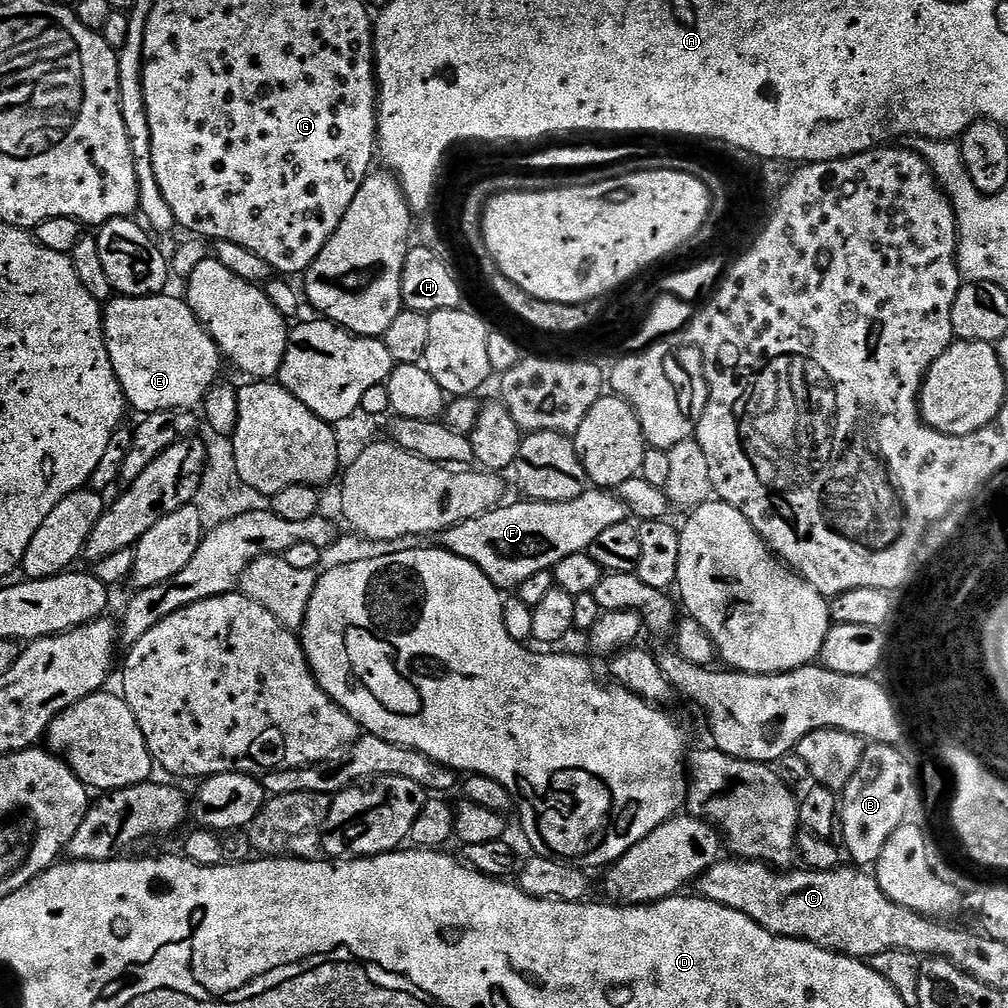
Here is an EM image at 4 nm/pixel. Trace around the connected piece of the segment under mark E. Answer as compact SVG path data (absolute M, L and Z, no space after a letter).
M161 294L159 296L122 296L103 305L104 345L110 354L114 374L124 391L125 401L140 414L162 410L195 409L203 405L204 395L221 379L222 357L216 339L202 327L187 299Z

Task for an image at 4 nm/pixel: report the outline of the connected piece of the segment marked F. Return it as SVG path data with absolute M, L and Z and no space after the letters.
M589 490L570 502L523 503L508 505L505 503L503 506L493 508L490 512L484 512L480 516L455 524L452 528L444 529L438 536L439 547L446 549L447 552L453 552L458 558L466 558L466 562L474 562L474 566L478 566L478 570L482 570L482 574L486 574L486 578L490 578L490 582L494 582L497 588L516 590L522 582L526 582L526 578L539 572L552 570L564 558L579 552L587 553L592 547L594 538L598 538L602 530L621 524L630 516L628 505L620 499L619 495L608 490Z

